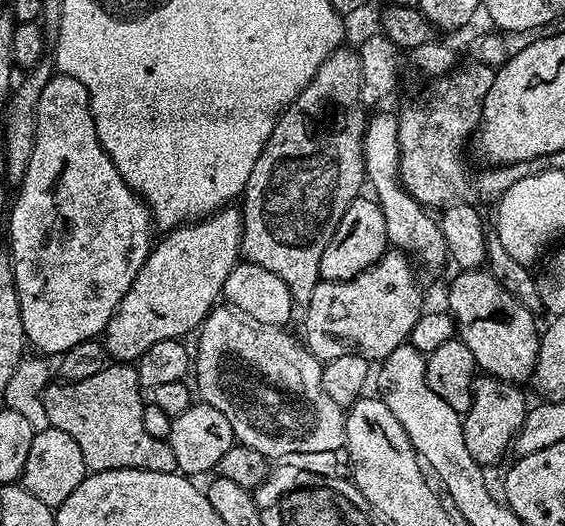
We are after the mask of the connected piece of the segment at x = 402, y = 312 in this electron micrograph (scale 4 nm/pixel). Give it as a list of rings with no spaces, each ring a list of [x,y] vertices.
[[[391,248],[375,265],[353,276],[349,282],[320,280],[302,315],[301,338],[307,351],[326,364],[337,360],[337,356],[350,354],[382,360],[393,352],[393,348],[404,345],[425,306],[423,294],[415,283],[415,274],[407,262],[410,262],[408,255]]]

